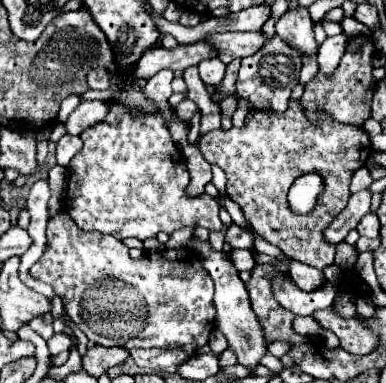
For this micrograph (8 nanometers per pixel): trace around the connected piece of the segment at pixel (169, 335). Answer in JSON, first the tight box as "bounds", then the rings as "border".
{"bounds":[31,212,215,350],"border":[[[59,212],[47,224],[47,240],[49,248],[41,256],[37,264],[31,268],[31,276],[53,286],[55,294],[63,294],[63,304],[73,320],[73,324],[95,344],[99,346],[119,346],[125,350],[131,348],[177,348],[197,350],[207,344],[209,334],[215,322],[213,310],[213,280],[205,274],[201,262],[197,262],[197,254],[189,252],[189,248],[165,250],[159,254],[143,254],[133,260],[127,252],[127,246],[101,232],[83,232],[69,218],[69,214]]]}

